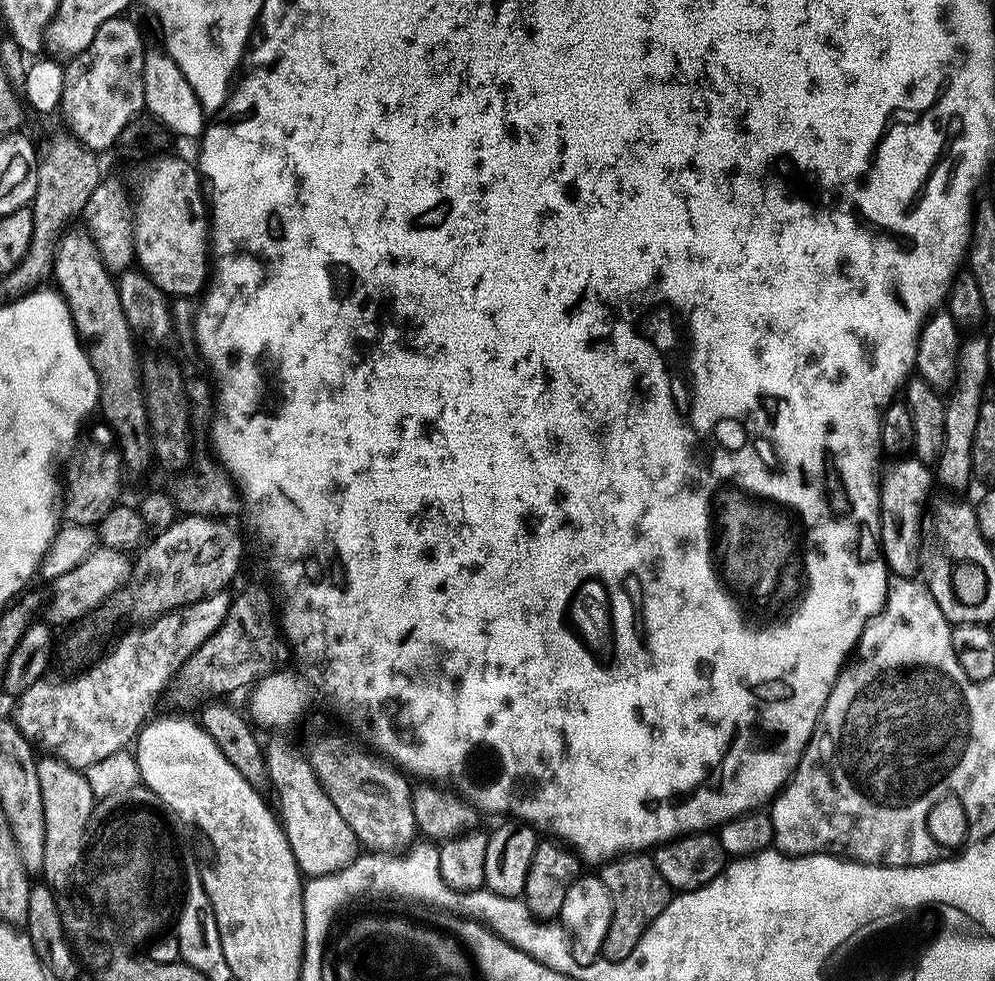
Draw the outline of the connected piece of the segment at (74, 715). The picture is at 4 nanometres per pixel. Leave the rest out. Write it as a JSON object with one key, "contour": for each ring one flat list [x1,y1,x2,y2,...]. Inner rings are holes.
{"contour":[[227,591,215,592,212,596,204,596,192,604,185,604,182,614,161,616,143,629,144,644,130,645,128,652,122,653,121,656,97,659,87,669,89,672,85,676,80,676,69,684,51,684,48,678,41,678,37,684,31,684,25,692,15,697,16,709,10,713,12,723,41,753,47,754,53,760,69,764,71,768,87,770,94,766,94,762,102,762,102,758,110,758,110,754,125,751,145,726,144,718,151,712,156,695,165,691,186,660,222,626,233,601,233,597,228,595],[156,643,168,648,164,652,164,664,152,664,152,659,156,656]]}

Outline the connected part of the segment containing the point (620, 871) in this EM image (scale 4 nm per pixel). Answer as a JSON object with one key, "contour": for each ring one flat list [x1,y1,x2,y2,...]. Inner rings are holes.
{"contour":[[625,854,601,867,598,875,603,880,613,902,613,913,610,917,609,930,602,942,600,956,605,960,621,960,627,958,642,942,642,934,666,910,672,900,674,890,658,874,655,859,648,854]]}

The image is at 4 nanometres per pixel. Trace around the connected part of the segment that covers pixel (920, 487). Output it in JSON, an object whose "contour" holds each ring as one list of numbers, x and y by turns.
{"contour":[[904,458,897,468,883,473,880,486,880,551,884,553,884,563,888,571,896,578,916,578,922,572,922,557,926,552,926,520,924,524,924,503,928,500,928,491,934,488,934,476,930,468,917,458]]}

